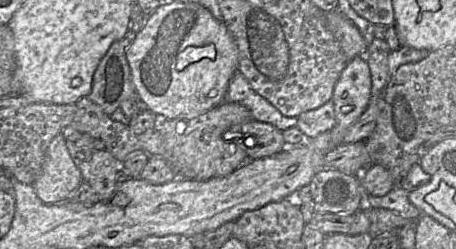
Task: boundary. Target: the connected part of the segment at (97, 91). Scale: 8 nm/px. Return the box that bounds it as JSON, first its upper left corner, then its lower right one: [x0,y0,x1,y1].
[88,38,147,116]

